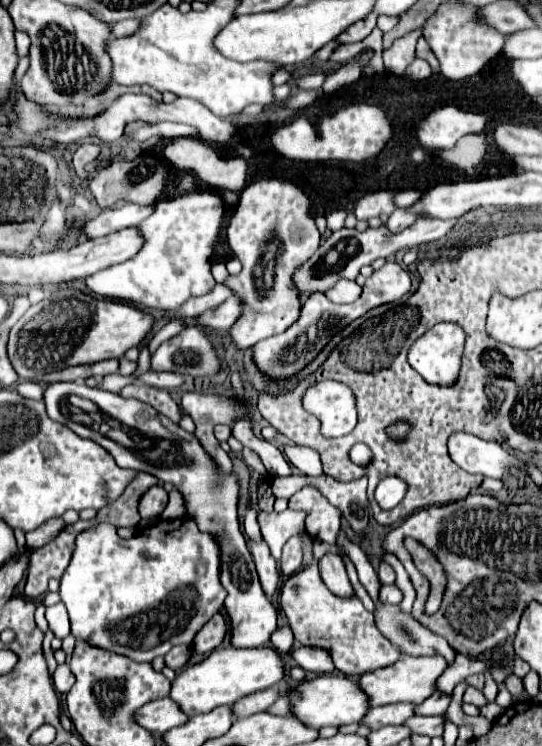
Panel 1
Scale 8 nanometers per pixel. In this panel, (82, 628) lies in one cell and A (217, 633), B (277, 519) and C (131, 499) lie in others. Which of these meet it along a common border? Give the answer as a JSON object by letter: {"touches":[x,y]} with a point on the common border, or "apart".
{"A":{"touches":[205,623]},"B":"apart","C":{"touches":[107,523]}}

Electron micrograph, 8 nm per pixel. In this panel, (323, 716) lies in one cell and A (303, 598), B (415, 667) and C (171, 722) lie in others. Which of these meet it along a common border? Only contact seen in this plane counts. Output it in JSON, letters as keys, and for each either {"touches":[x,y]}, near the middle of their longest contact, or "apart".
{"A":{"touches":[347,676]},"B":{"touches":[364,691]},"C":"apart"}

